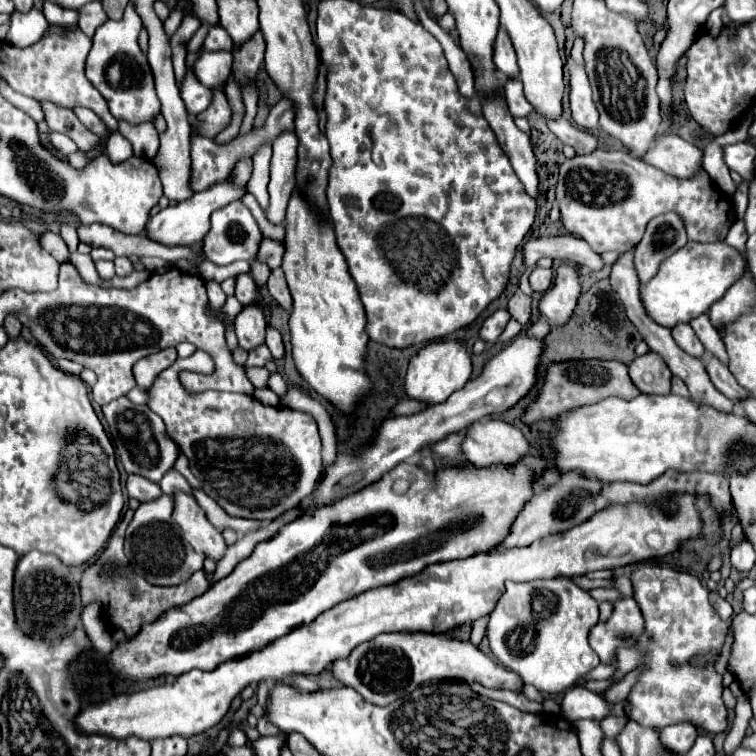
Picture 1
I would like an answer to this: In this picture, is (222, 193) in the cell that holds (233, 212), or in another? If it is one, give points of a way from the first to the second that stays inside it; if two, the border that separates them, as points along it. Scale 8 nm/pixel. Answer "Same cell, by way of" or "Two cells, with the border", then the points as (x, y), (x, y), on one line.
Two cells, with the border (200, 246), (204, 235), (208, 234), (211, 227), (211, 216), (217, 210), (224, 207), (224, 205), (228, 205), (232, 201), (241, 200)

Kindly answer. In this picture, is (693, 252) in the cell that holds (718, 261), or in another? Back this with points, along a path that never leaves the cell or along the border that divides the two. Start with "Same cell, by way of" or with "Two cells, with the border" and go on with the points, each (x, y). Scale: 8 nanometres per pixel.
Same cell, by way of (708, 250)

